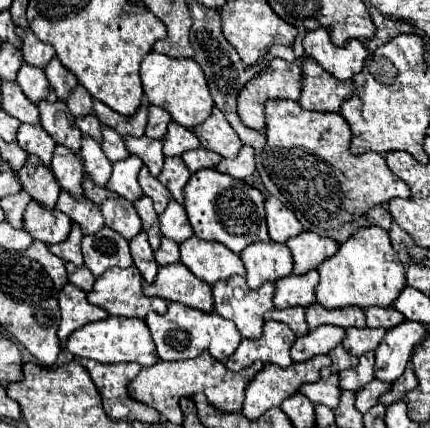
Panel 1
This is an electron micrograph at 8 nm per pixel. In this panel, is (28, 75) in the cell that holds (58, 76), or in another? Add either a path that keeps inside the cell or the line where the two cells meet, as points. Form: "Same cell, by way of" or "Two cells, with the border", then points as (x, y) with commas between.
Two cells, with the border (44, 69), (44, 73), (46, 74), (46, 77), (49, 79), (50, 85), (53, 87), (53, 90), (55, 90), (55, 92), (57, 93), (58, 99)

